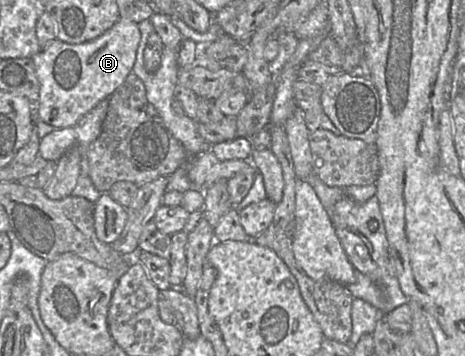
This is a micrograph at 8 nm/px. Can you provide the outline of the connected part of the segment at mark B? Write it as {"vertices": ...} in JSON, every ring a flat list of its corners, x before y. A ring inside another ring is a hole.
{"vertices":[[120,17,110,29,93,40,70,44,56,38,43,47,31,58,40,83,38,118,56,129,74,127,125,81,136,61,140,40,138,24]]}

